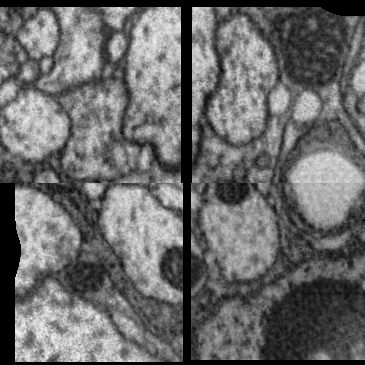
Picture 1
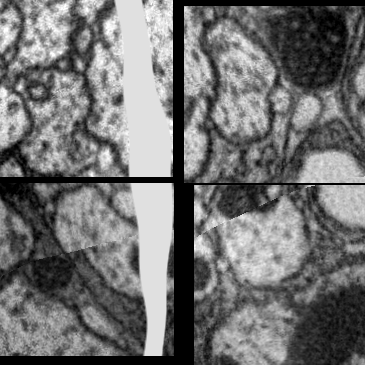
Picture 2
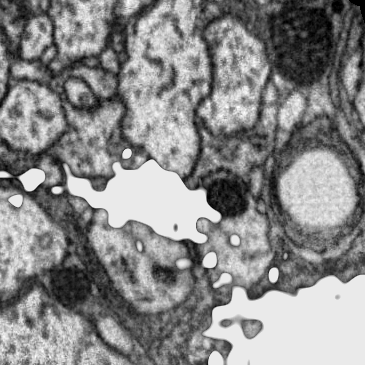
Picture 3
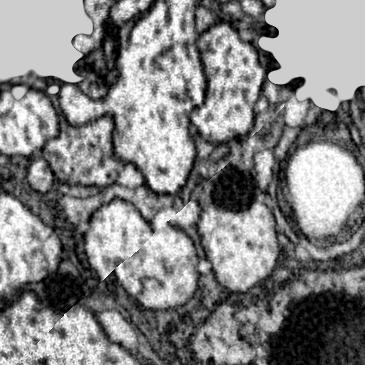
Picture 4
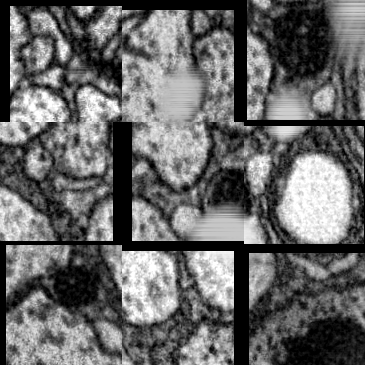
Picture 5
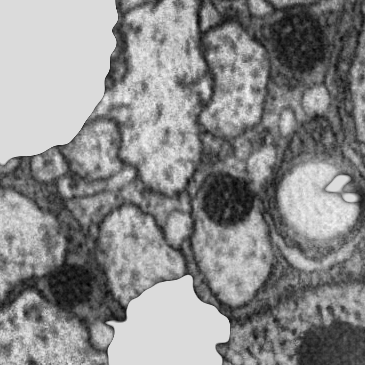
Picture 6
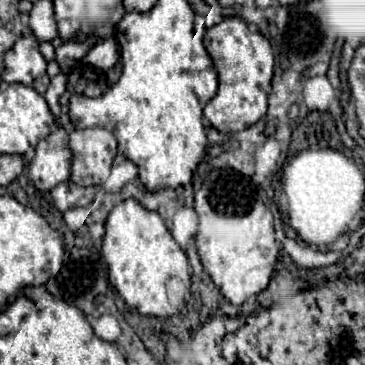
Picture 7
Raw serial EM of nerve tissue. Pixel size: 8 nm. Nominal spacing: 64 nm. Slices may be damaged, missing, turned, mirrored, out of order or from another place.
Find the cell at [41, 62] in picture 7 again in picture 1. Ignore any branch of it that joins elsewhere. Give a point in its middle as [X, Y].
[40, 36]

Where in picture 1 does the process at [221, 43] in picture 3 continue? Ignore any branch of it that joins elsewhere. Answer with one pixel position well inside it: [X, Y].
[238, 111]

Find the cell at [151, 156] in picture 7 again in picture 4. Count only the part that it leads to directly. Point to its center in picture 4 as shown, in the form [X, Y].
[161, 83]

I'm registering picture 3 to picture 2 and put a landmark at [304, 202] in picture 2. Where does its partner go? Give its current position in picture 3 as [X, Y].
[267, 205]

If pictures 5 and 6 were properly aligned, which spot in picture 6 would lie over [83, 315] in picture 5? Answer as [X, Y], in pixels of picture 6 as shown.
[77, 314]

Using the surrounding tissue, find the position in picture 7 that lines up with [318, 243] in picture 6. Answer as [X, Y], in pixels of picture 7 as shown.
[322, 235]

